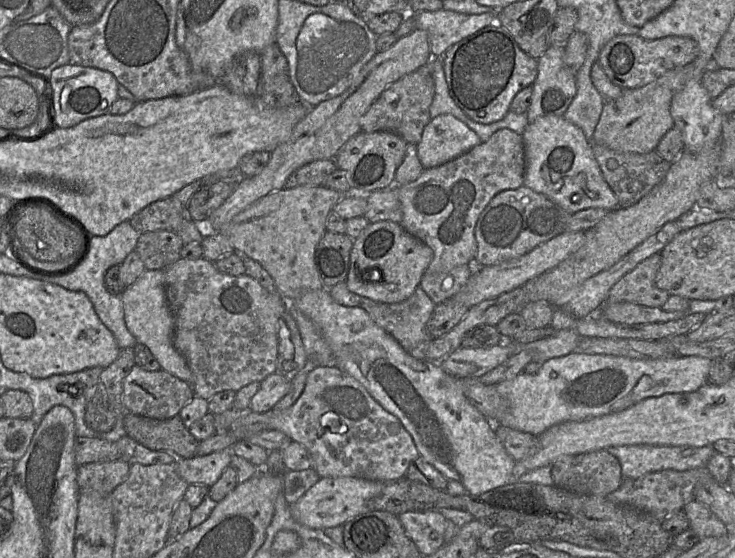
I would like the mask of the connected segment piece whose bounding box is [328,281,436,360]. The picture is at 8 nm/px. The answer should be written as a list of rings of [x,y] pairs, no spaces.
[[[340,282],[328,289],[332,299],[341,306],[359,307],[365,310],[372,321],[387,334],[394,338],[408,354],[419,360],[426,360],[425,353],[432,340],[427,333],[427,323],[434,311],[436,304],[418,286],[414,293],[400,303],[379,303],[368,298],[352,293],[344,282]]]

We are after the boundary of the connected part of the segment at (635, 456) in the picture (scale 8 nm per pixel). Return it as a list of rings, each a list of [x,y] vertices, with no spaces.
[[[624,445],[607,450],[621,465],[623,479],[638,479],[662,470],[687,471],[706,467],[716,452],[711,446]]]

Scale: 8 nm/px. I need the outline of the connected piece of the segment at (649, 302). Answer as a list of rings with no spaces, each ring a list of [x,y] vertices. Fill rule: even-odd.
[[[660,253],[639,263],[612,286],[605,302],[630,302],[646,307],[662,307],[670,295],[655,284],[660,265]]]

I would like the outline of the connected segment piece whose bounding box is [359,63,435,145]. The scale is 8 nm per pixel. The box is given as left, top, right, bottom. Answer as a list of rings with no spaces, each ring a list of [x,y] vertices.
[[[428,63],[390,84],[361,117],[361,132],[391,132],[407,144],[417,145],[424,127],[431,120],[430,106],[435,93],[434,80]]]

